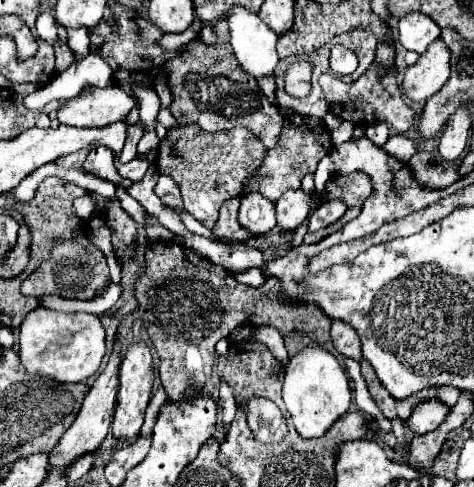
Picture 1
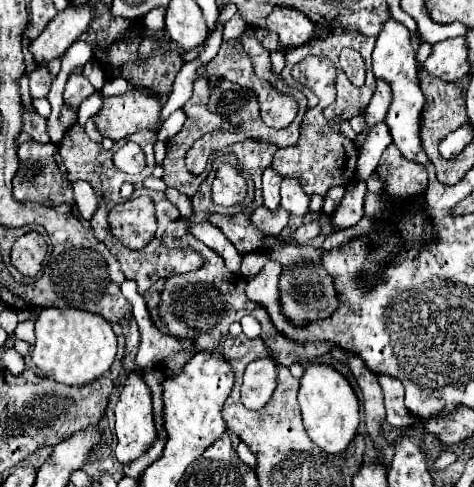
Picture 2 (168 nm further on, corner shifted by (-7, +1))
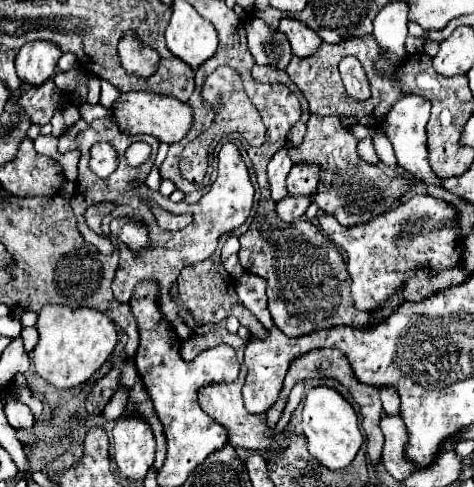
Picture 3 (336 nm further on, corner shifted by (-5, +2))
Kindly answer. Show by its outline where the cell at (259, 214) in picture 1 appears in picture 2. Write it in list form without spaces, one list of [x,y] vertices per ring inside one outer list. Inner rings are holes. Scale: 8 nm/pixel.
[[[272,168],[264,170],[262,198],[264,198],[264,206],[268,210],[278,210],[278,206],[280,206],[280,182],[282,182],[282,178]]]

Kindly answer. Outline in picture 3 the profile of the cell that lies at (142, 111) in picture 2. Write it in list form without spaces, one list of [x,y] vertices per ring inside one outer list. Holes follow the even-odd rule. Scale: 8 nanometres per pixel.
[[[130,91],[130,93],[122,93],[120,99],[116,101],[116,105],[112,107],[112,113],[120,125],[120,129],[124,133],[130,135],[154,135],[164,143],[176,143],[182,137],[186,137],[186,131],[190,131],[192,121],[192,109],[188,103],[182,103],[174,97],[166,97],[166,95],[156,95],[156,93],[144,93],[144,91]]]

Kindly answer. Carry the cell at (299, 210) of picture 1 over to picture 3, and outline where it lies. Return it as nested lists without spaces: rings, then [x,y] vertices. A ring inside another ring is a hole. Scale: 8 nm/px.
[[[296,163],[292,167],[292,171],[288,173],[288,179],[286,179],[288,193],[292,197],[312,195],[316,191],[318,179],[320,179],[318,165],[302,165],[302,163]]]

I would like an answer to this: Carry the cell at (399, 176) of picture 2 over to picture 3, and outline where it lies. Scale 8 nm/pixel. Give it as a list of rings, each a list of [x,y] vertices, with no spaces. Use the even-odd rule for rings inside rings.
[[[312,115],[308,121],[308,133],[300,147],[290,147],[288,155],[294,163],[316,163],[322,167],[322,177],[316,191],[316,205],[336,217],[344,227],[360,225],[390,211],[390,205],[402,199],[408,191],[408,181],[402,177],[386,177],[378,167],[358,159],[358,139],[346,131],[338,117]]]

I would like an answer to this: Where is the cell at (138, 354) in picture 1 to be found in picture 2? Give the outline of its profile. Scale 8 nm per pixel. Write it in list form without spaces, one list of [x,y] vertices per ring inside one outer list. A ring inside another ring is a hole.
[[[130,372],[128,380],[124,382],[122,394],[116,402],[116,448],[114,448],[114,456],[118,458],[118,462],[126,464],[136,460],[140,454],[144,454],[150,444],[156,440],[156,428],[154,428],[154,418],[152,418],[152,392],[148,388],[148,384],[142,378],[142,372]]]

